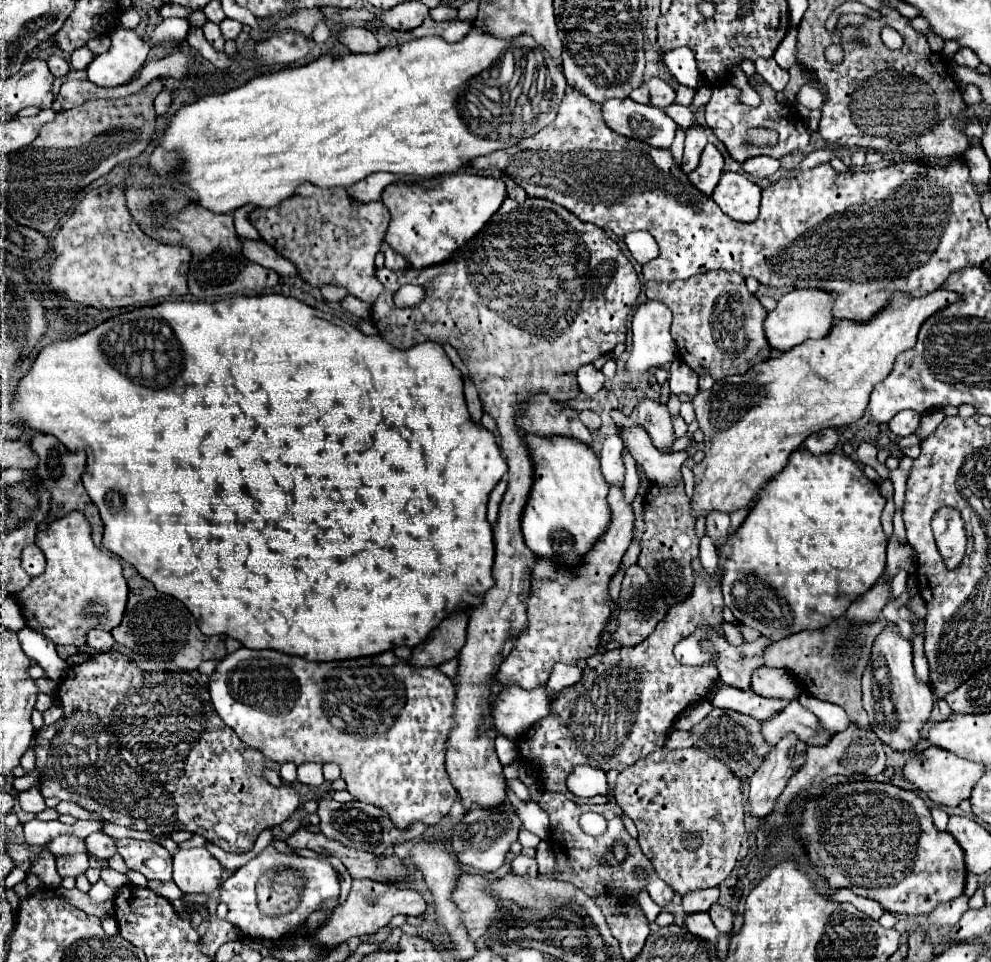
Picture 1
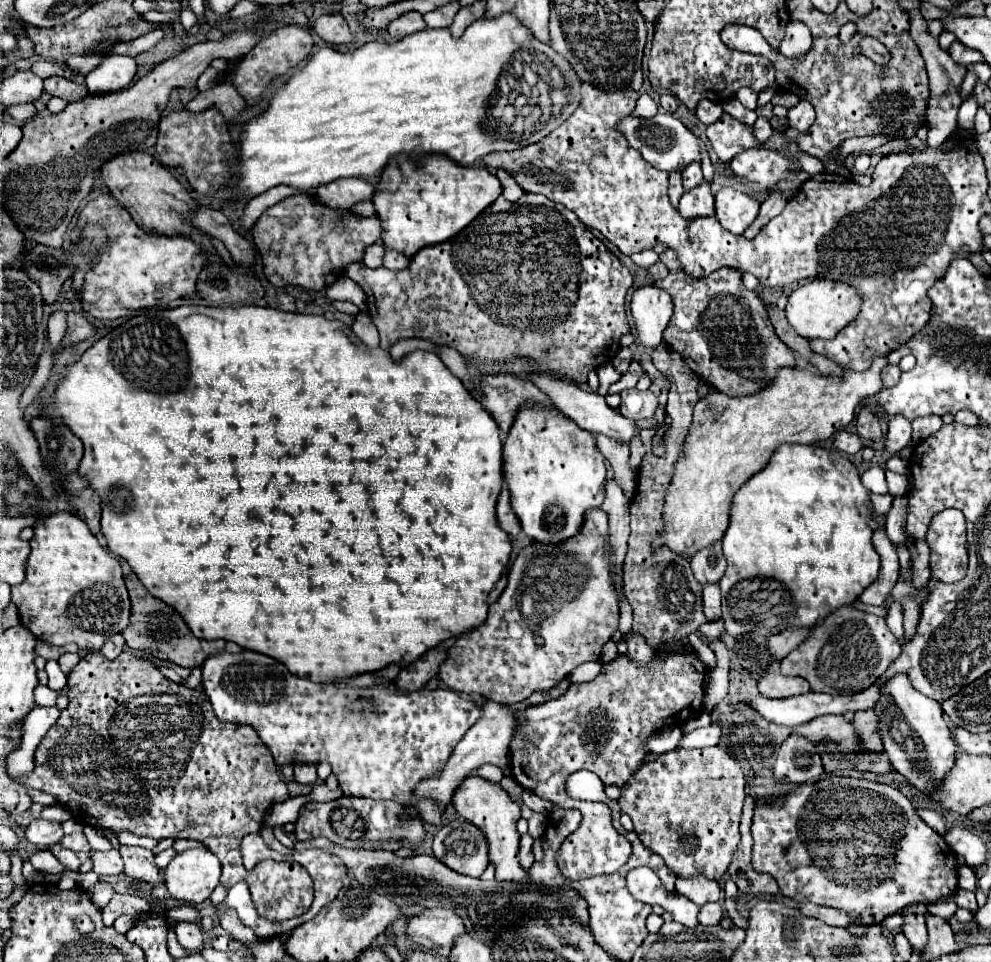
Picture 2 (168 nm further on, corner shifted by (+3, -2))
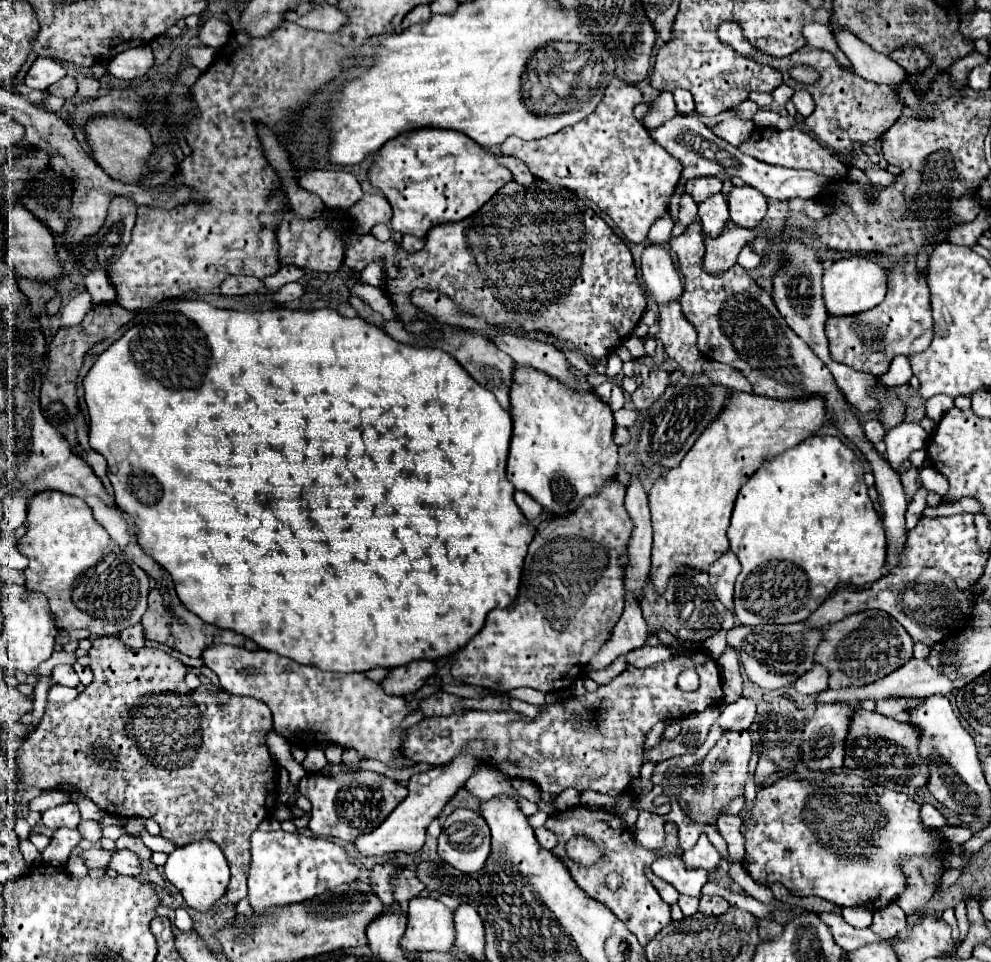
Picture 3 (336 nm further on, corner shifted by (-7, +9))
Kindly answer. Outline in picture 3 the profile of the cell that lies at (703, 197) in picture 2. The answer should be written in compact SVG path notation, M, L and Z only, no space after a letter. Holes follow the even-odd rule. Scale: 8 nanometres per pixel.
M714 194L712 198L708 198L708 202L702 202L698 206L698 216L702 220L702 230L706 232L706 236L718 238L726 226L724 222L730 220L726 198L722 194Z

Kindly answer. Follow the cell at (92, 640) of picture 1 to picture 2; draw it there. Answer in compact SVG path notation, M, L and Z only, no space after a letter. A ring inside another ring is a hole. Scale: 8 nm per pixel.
M122 635L110 637L110 639L104 643L104 647L100 649L100 653L102 653L106 659L116 659L122 651L124 651L124 637L122 637Z

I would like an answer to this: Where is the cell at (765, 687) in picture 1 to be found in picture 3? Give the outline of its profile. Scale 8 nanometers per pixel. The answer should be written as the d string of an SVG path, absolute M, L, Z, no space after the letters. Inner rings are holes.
M816 664L808 674L804 674L804 678L800 678L800 682L796 682L794 688L800 694L820 694L828 690L828 678L830 678L828 668Z

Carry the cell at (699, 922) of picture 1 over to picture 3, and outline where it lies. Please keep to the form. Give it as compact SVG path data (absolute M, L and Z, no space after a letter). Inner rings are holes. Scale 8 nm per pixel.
M678 846L674 854L656 858L652 862L652 872L664 882L672 884L680 894L700 896L702 886L708 882L708 872L702 868L686 868L682 854L684 850Z

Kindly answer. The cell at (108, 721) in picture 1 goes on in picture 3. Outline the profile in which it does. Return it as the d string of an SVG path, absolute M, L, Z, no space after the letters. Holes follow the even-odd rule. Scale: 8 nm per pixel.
M106 636L106 638L92 640L92 648L90 648L88 656L90 656L90 668L94 672L94 682L88 684L84 688L84 692L80 692L78 698L72 700L70 704L50 704L50 706L46 706L46 712L44 712L42 720L38 722L38 726L22 742L22 746L18 750L18 762L20 762L20 772L24 774L24 784L44 788L44 790L52 788L52 790L80 792L112 816L152 818L160 824L160 836L166 838L166 840L172 840L172 844L176 848L198 842L198 840L212 840L214 844L218 844L222 848L222 852L228 860L228 866L232 870L232 878L230 878L230 886L228 886L226 896L228 896L230 902L240 902L240 898L248 896L246 878L248 878L248 870L250 870L250 834L258 828L258 824L268 814L272 814L274 804L276 804L276 798L274 798L276 796L276 782L266 782L266 778L260 778L262 770L266 770L272 764L268 748L264 744L264 734L272 728L270 708L264 702L256 700L256 698L232 696L232 694L226 694L224 690L220 690L216 686L214 686L212 692L194 690L194 692L188 692L188 694L178 694L176 684L184 684L184 674L186 674L186 666L180 660L176 660L174 656L170 656L168 652L158 650L158 648L132 650L132 648L124 646L124 642L118 636Z

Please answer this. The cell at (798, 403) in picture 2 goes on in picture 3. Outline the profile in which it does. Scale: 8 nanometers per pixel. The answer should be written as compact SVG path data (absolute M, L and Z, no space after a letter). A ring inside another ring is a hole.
M746 392L732 394L720 418L716 418L716 422L712 422L708 430L704 430L704 434L696 440L688 456L682 460L682 464L662 474L654 482L652 490L648 492L652 530L654 530L650 576L656 588L656 594L664 594L668 586L668 578L672 578L678 572L678 566L692 566L696 570L708 572L710 564L714 564L722 554L730 550L726 530L730 524L730 514L732 514L738 490L764 464L766 458L782 454L788 448L794 448L796 444L812 436L824 424L824 420L826 420L826 410L824 410L824 398L820 396L810 400L784 402L784 400L772 400L772 398L746 394Z

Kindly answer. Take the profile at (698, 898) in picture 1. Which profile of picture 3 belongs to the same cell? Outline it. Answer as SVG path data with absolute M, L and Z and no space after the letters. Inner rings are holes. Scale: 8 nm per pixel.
M702 834L696 842L694 848L690 848L688 852L684 852L684 862L688 868L704 868L708 872L712 872L716 868L716 864L720 862L720 854L714 848L714 844L708 840L706 834Z

